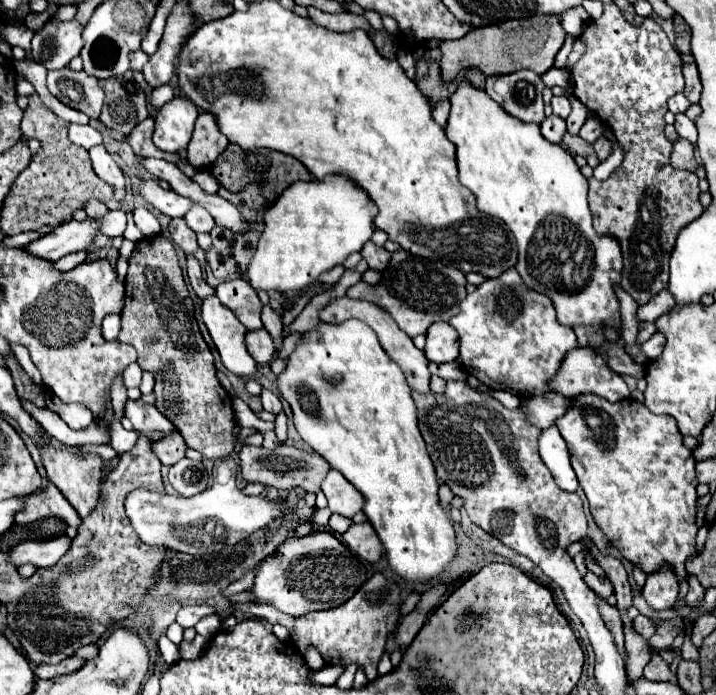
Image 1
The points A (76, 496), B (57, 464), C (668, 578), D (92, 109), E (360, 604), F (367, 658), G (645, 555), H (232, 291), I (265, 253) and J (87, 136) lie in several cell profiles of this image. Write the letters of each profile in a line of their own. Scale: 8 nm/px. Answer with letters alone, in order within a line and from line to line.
A B
C
D
E F
G
H
I
J

